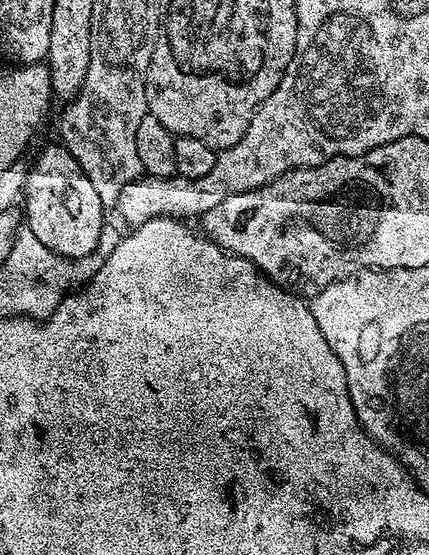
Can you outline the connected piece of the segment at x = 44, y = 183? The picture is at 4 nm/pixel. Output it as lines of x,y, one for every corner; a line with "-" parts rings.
63,143
48,144
40,152
40,157
29,167
27,184
22,197
22,211
26,217
26,226
46,246
46,250
54,250
54,254
62,254
66,258
86,258
98,246
100,235
106,223
106,209
102,198
98,198
98,190
90,183
90,178
78,166
76,159
69,154

